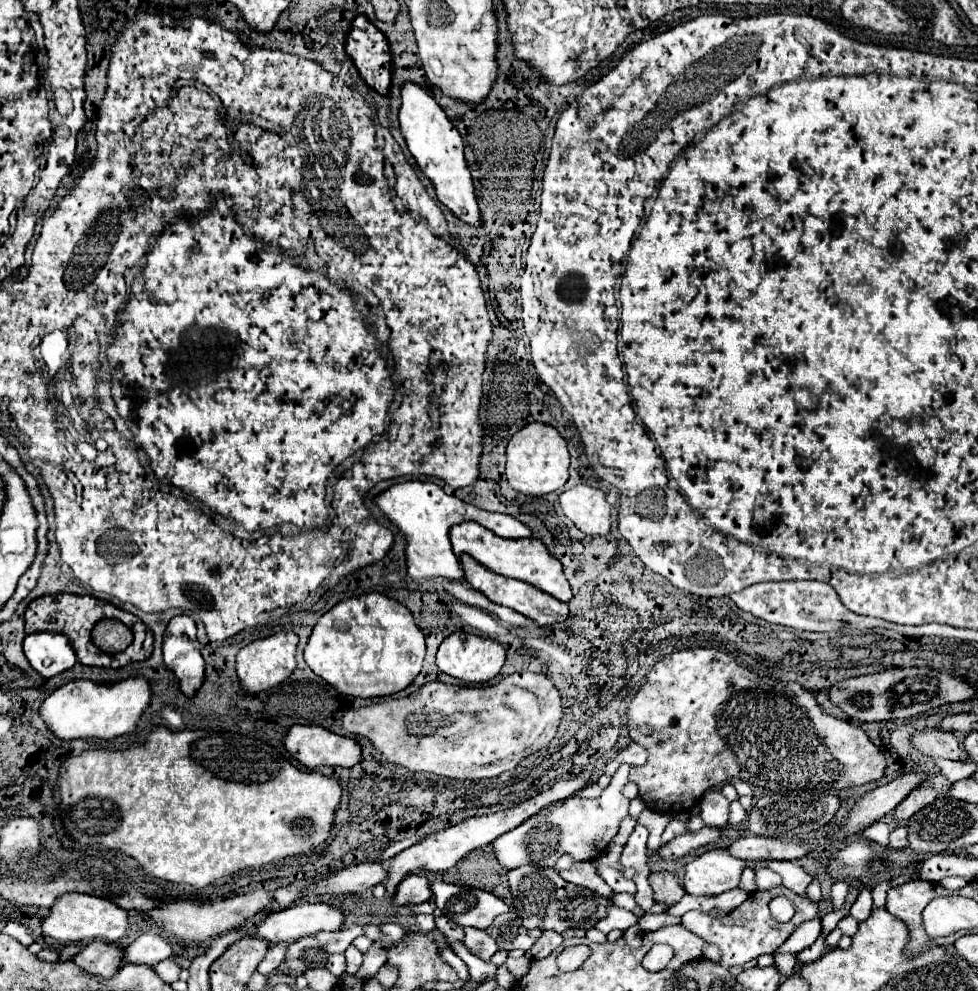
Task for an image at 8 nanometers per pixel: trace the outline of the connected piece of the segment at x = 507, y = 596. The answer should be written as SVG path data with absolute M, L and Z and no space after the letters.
M461 554L461 556L459 556L459 562L461 562L461 566L463 566L465 582L467 582L467 584L471 584L475 590L483 592L491 602L501 604L501 606L507 606L507 608L513 608L515 612L519 612L519 614L523 614L523 616L535 620L539 626L553 624L553 622L561 622L561 620L565 620L567 614L569 614L567 604L563 604L561 600L557 600L557 598L553 598L553 596L541 592L539 588L535 588L535 586L531 586L531 584L521 582L521 580L503 578L503 576L499 576L499 574L487 570L483 564L475 562L469 554Z

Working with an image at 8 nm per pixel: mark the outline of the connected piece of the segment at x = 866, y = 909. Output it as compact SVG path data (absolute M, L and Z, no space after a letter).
M864 888L859 893L857 900L851 906L850 915L858 922L866 920L871 914L873 899L870 891L870 889Z

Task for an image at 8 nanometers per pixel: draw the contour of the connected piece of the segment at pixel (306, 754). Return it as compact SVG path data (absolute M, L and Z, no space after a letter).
M293 724L285 734L283 746L309 770L321 766L351 768L361 760L361 746L353 738L333 734L321 726Z

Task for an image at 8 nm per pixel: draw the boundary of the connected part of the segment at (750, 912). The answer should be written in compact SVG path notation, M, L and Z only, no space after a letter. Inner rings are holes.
M781 884L781 886L771 888L771 890L767 890L767 892L753 892L741 906L737 906L733 912L729 912L729 914L723 916L723 918L713 918L711 914L701 912L701 910L691 910L691 912L687 912L685 916L681 916L681 924L683 924L689 932L705 938L705 942L717 944L717 946L721 948L721 954L723 954L723 958L721 958L719 964L731 968L731 966L745 964L745 962L749 962L749 960L753 960L753 958L757 958L757 956L761 956L761 954L773 954L773 952L791 936L791 932L793 932L799 924L807 922L807 920L813 920L813 918L817 918L819 914L821 914L819 902L813 902L813 900L807 898L807 896L799 896L799 894L791 892L789 888L785 888L785 886ZM777 894L787 896L787 898L793 902L793 906L795 906L795 916L793 916L787 924L779 924L777 920L773 920L773 916L771 916L771 912L769 912L769 906L767 906L767 904L769 904L769 900L771 900L773 896L777 896Z

